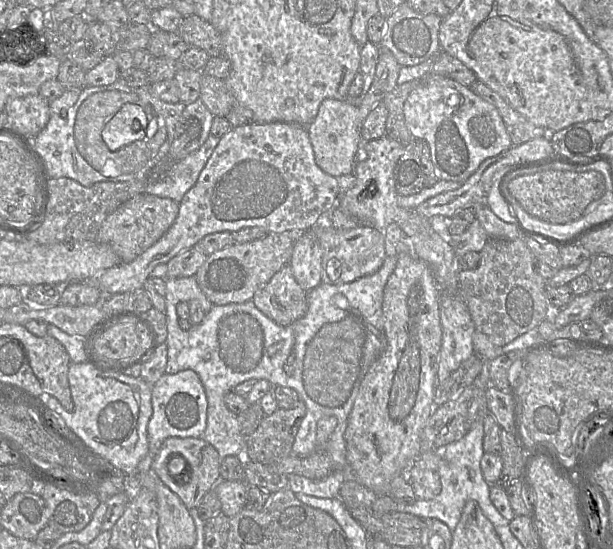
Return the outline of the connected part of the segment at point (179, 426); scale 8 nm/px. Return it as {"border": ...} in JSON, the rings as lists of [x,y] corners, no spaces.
{"border":[[[183,370],[176,374],[163,376],[152,387],[153,414],[148,423],[149,451],[140,461],[135,474],[125,474],[124,492],[129,501],[141,490],[139,474],[152,470],[152,462],[163,442],[169,437],[202,437],[207,427],[208,401],[198,374],[192,370]]]}

